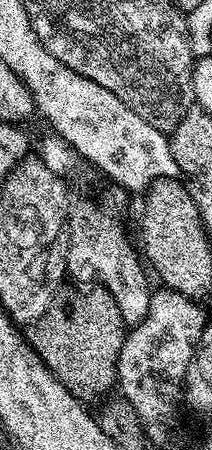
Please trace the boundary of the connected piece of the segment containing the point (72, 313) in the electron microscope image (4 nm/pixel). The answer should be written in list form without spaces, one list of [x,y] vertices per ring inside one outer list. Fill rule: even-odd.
[[[85,290],[88,291],[74,295],[65,306],[53,304],[48,309],[31,327],[30,345],[42,364],[50,368],[52,375],[74,397],[85,404],[93,404],[111,395],[117,385],[116,365],[126,337],[126,323],[108,290]]]

